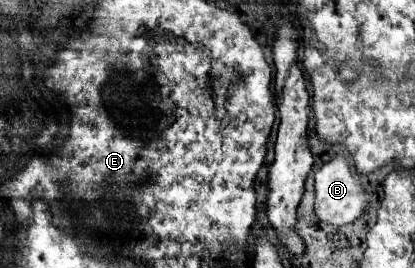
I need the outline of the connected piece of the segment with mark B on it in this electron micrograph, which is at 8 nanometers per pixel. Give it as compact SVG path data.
M335 157L315 171L315 193L317 193L315 215L321 221L337 225L337 227L353 223L357 217L361 217L363 209L369 203L365 187L359 183L359 177L351 173L351 167L349 167L345 157Z

